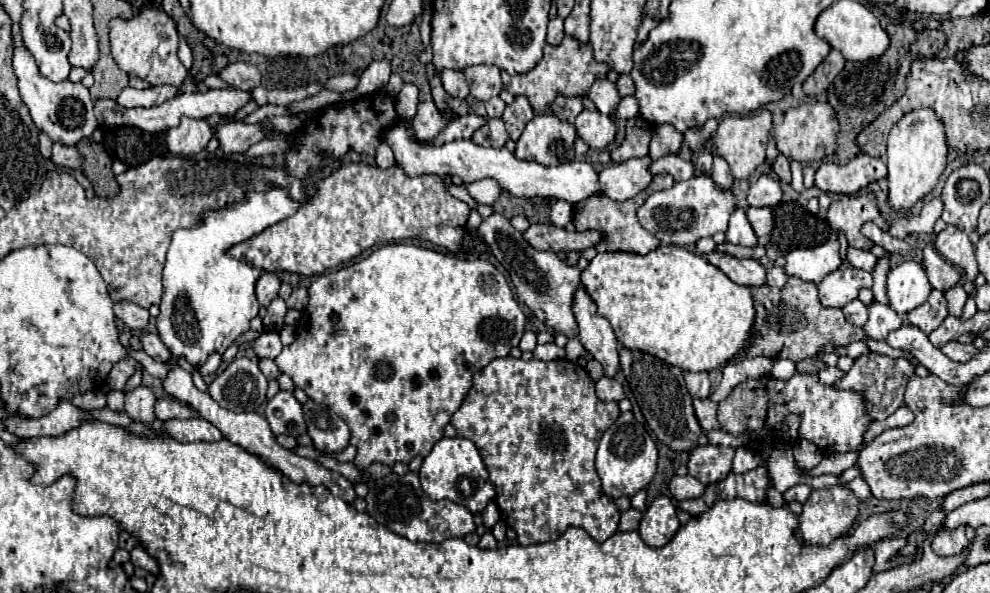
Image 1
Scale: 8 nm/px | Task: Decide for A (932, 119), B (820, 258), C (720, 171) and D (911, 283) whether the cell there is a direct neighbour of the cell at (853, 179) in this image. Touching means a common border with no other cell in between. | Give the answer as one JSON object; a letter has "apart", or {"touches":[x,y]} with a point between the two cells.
{"A":{"touches":[886,167]},"B":"apart","C":"apart","D":"apart"}

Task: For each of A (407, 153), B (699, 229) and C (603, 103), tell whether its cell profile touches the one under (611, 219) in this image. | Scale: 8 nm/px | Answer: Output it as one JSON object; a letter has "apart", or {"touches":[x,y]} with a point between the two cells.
{"A":{"touches":[586,197]},"B":{"touches":[639,208]},"C":"apart"}

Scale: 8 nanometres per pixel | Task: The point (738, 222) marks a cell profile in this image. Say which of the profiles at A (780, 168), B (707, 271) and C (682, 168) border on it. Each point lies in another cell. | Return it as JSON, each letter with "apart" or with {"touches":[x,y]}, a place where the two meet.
{"A":"apart","B":"apart","C":"apart"}

